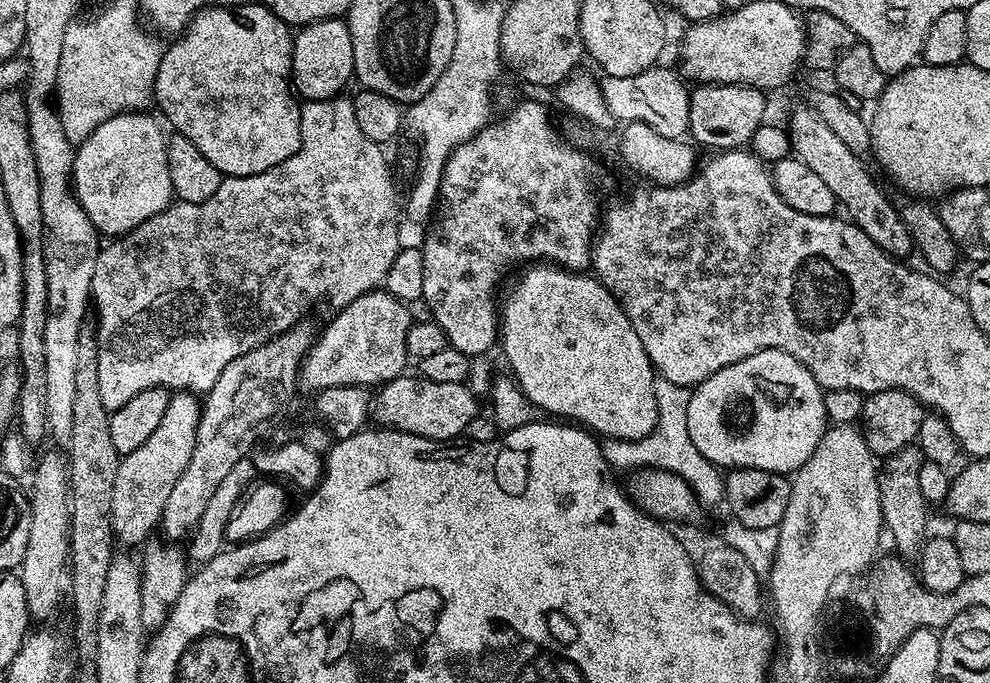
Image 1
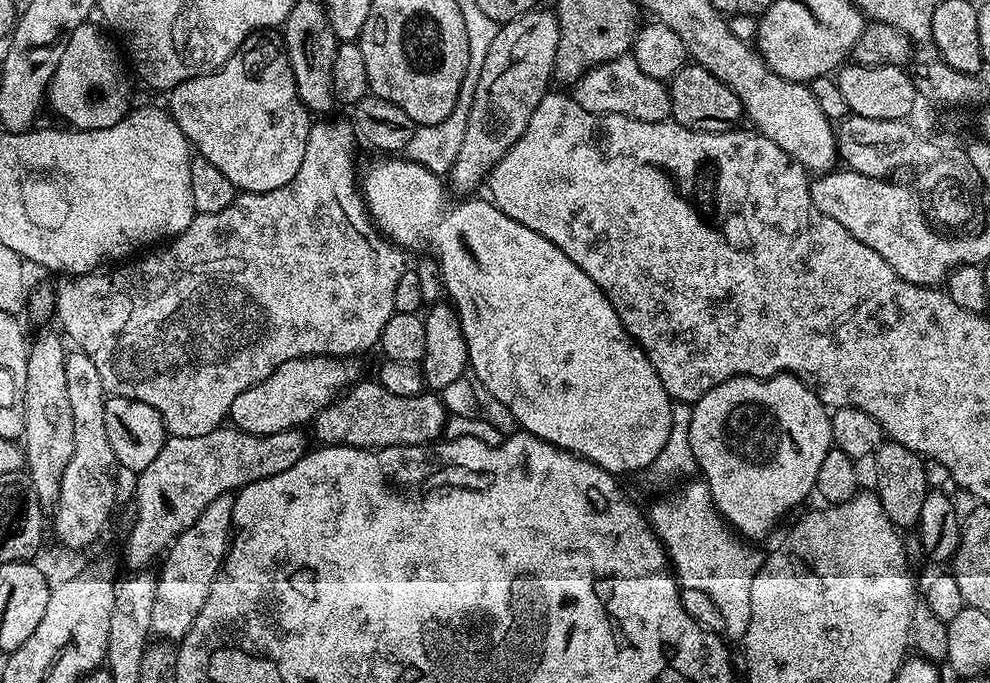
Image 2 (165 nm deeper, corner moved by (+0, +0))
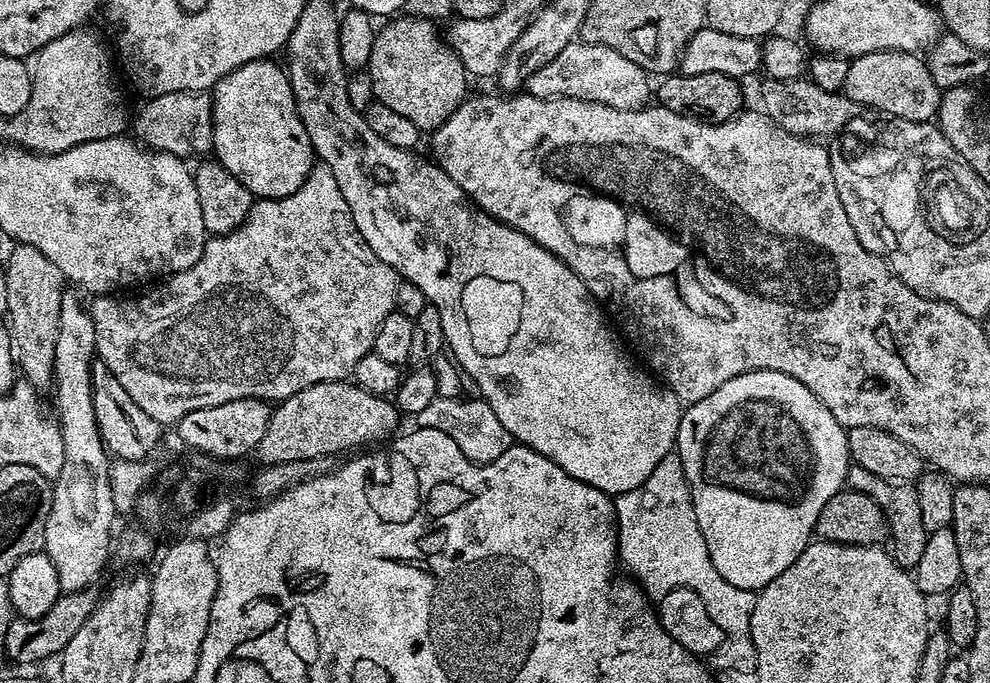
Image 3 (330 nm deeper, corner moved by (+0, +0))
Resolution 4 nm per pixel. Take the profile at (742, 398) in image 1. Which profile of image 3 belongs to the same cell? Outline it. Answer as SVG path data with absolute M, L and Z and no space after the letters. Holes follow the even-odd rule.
M747 372L714 390L710 398L702 398L696 404L687 405L680 417L675 451L684 467L692 491L692 502L696 505L698 526L706 538L706 546L714 566L722 574L722 578L726 578L734 586L749 590L766 587L774 578L778 578L778 574L782 574L782 570L786 570L786 566L790 566L790 562L798 558L798 554L802 554L804 547L813 539L818 514L821 513L826 502L845 487L850 465L848 433L844 425L837 422L834 414L830 414L826 405L805 384L781 372Z

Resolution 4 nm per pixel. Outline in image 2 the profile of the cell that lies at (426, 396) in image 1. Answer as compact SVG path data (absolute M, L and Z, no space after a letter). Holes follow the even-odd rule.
M375 379L366 380L353 384L316 415L314 429L321 445L375 450L431 444L441 439L446 409L439 395L428 390L418 396L390 394Z

